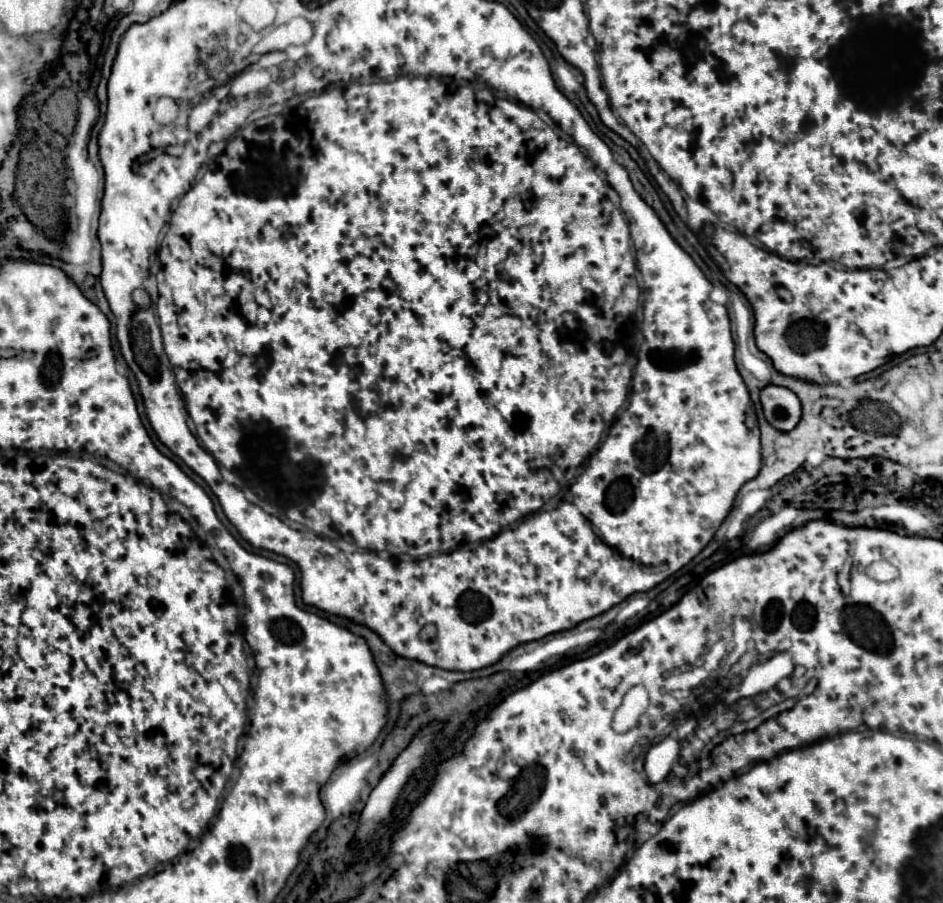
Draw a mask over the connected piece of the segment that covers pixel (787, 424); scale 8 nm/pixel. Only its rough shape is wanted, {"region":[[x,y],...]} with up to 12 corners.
{"region":[[787,387],[761,391],[765,419],[791,431],[801,419],[799,397]]}

